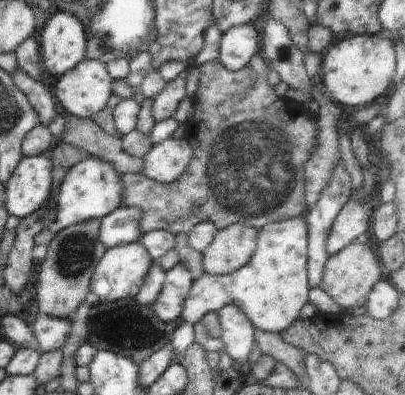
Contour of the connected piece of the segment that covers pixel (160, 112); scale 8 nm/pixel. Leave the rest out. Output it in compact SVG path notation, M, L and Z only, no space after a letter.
M190 61L191 66L181 72L175 80L167 83L165 90L153 99L153 120L160 122L166 118L173 117L176 113L179 103L186 98L186 82L187 75L191 71L193 62Z

